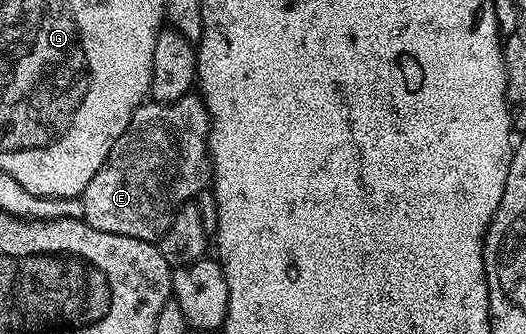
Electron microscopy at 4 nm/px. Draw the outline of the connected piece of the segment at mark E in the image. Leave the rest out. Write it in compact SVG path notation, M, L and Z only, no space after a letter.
M190 94L171 103L143 103L135 110L125 133L114 141L105 164L80 195L82 219L97 231L133 236L146 242L159 241L176 211L184 203L196 199L212 179L210 154L207 152L209 130L210 114L198 95Z

